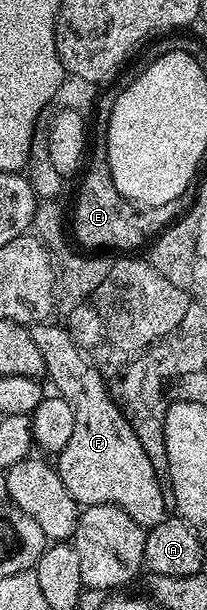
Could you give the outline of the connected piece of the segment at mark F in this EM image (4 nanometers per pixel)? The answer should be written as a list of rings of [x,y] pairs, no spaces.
[[[53,323],[34,324],[31,331],[39,354],[43,354],[48,383],[57,387],[54,388],[56,395],[68,402],[75,418],[67,446],[55,456],[55,467],[59,478],[63,478],[63,486],[67,486],[78,505],[114,504],[127,510],[141,528],[159,526],[159,522],[167,518],[167,492],[162,477],[161,480],[157,477],[159,468],[154,457],[143,450],[139,434],[131,430],[131,422],[127,422],[114,402],[106,377],[94,361],[76,344],[68,327],[61,325],[60,328]]]

